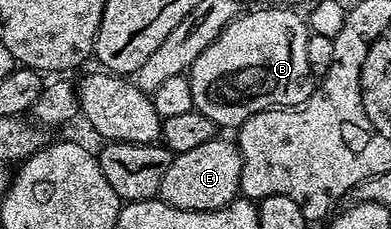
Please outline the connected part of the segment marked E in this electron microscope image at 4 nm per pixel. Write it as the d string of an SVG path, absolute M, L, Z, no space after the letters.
M216 135L209 143L200 143L193 150L172 156L169 171L165 171L165 179L161 179L158 200L185 211L213 211L225 207L230 201L234 201L240 196L240 183L241 155L239 146L234 140L222 141L222 136Z

